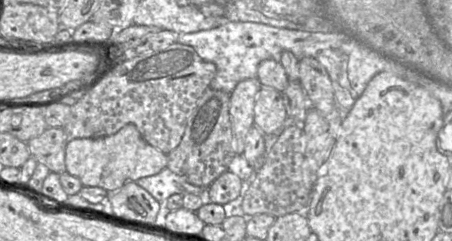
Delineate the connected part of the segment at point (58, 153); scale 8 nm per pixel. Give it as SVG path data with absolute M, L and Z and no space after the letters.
M47 128L40 136L27 142L29 152L38 163L44 164L50 172L61 174L66 171L65 150L67 145L67 136L63 128Z

